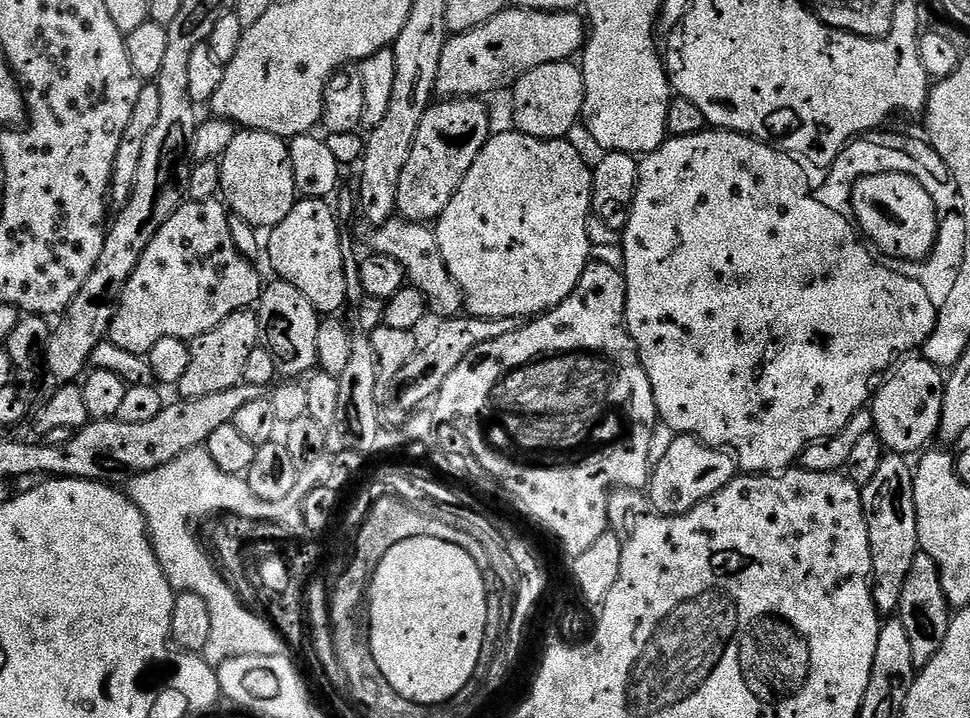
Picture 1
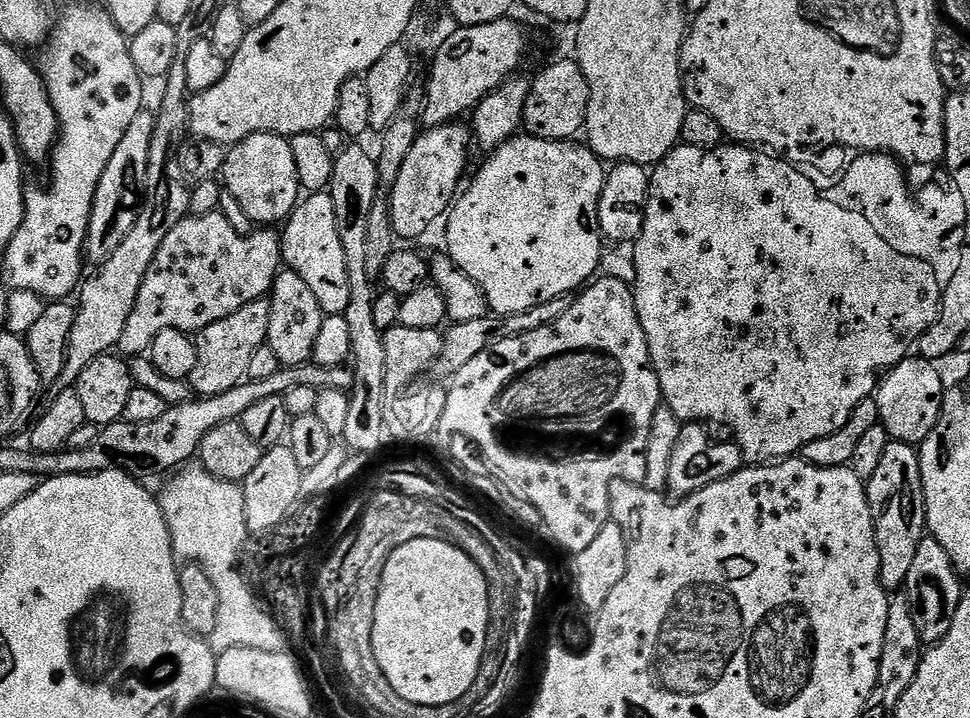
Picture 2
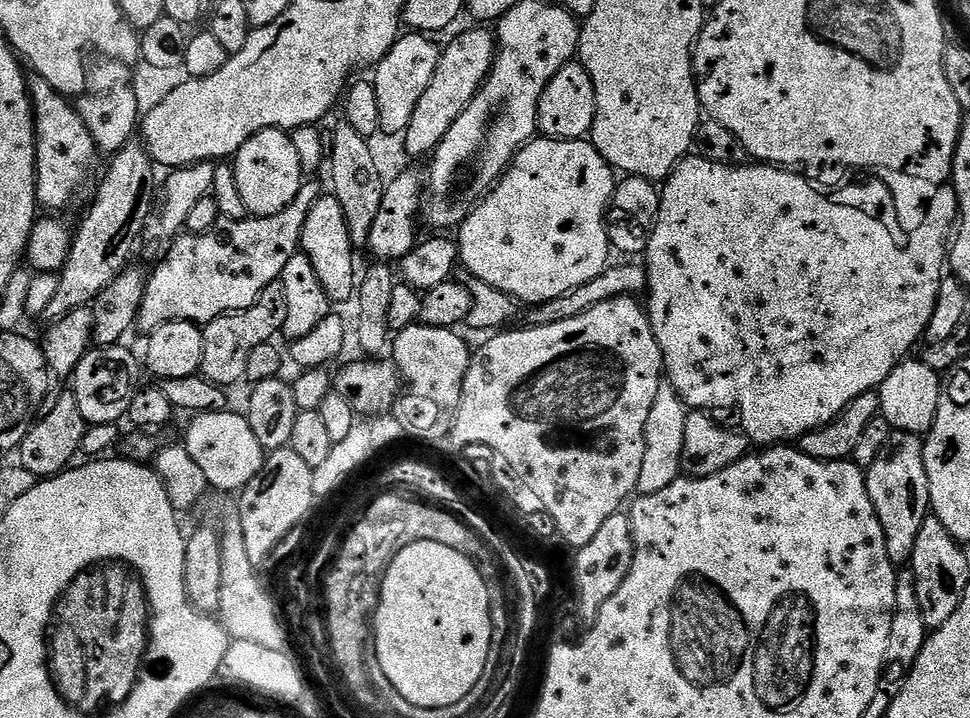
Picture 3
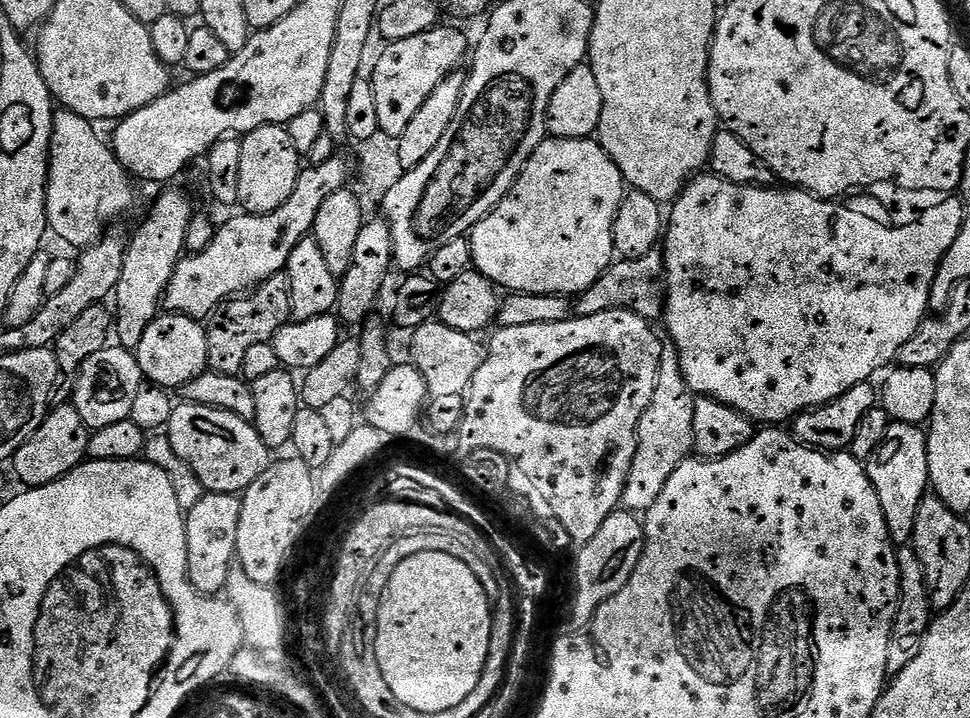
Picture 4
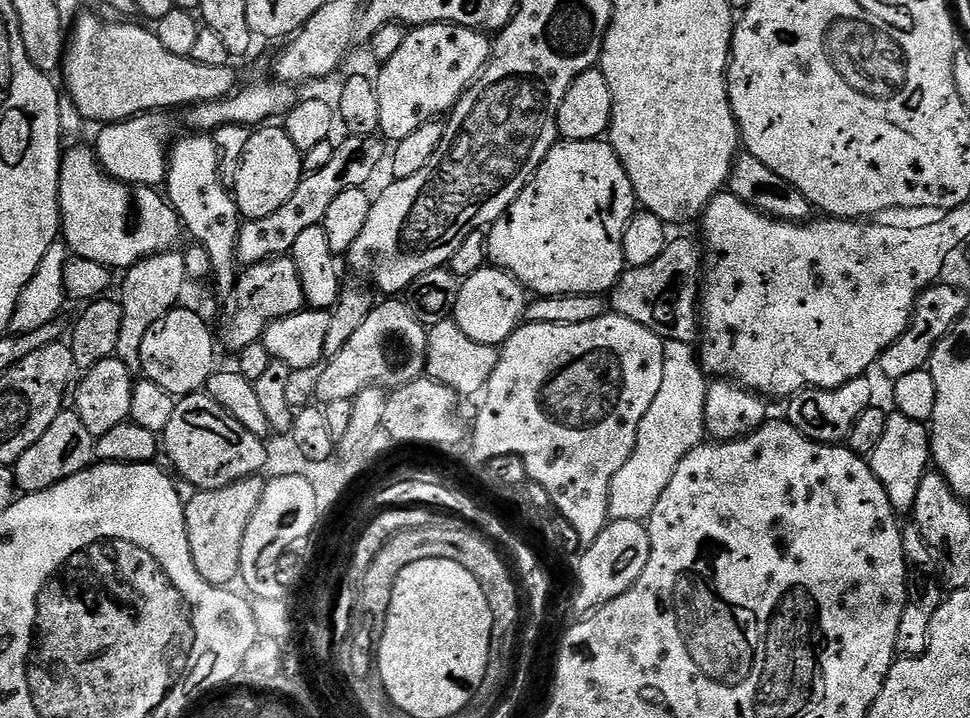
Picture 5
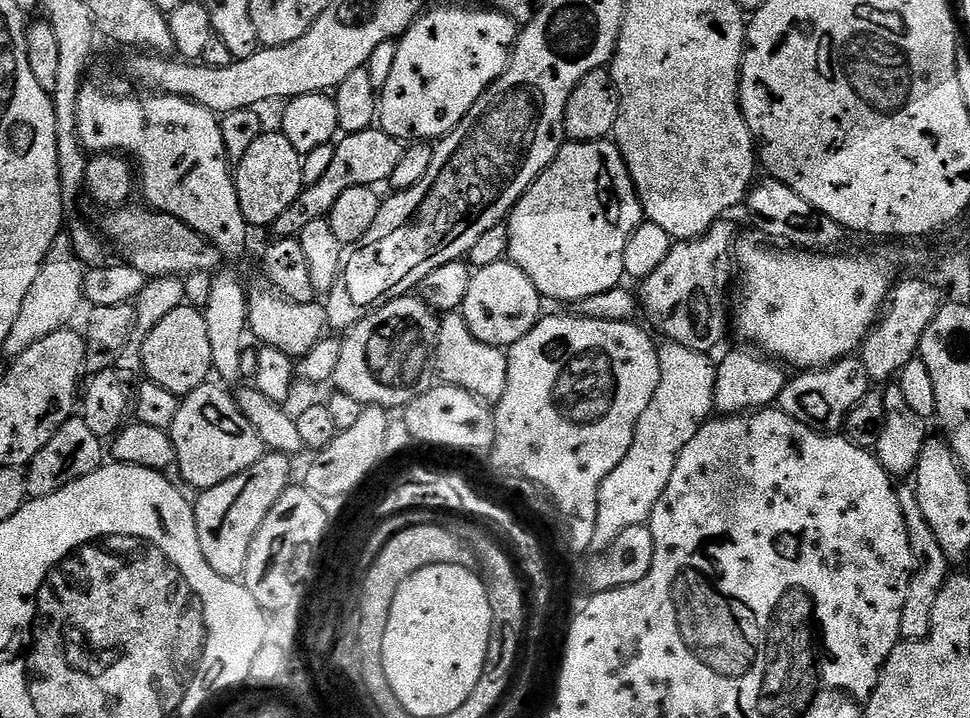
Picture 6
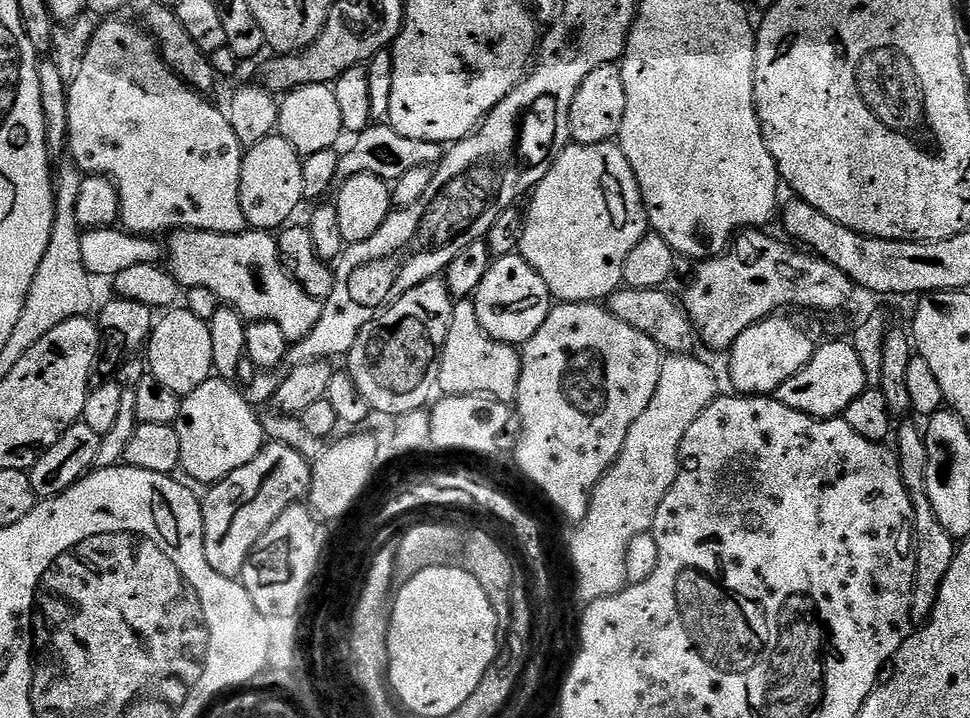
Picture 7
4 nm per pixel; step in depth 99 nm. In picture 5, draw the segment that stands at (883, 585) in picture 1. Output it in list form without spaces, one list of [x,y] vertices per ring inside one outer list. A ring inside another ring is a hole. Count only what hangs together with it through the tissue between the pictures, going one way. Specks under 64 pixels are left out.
[[[893,411],[886,422],[886,434],[882,434],[882,442],[872,452],[870,463],[897,513],[911,513],[914,498],[918,498],[918,486],[922,486],[922,478],[930,470],[929,429],[921,421]]]

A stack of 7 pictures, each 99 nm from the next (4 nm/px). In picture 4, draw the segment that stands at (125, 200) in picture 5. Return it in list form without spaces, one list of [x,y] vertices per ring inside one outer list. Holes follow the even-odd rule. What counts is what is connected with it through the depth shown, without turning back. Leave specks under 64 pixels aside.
[[[67,110],[57,111],[52,118],[46,218],[51,235],[65,240],[75,250],[89,248],[100,241],[136,200],[133,177],[118,162],[111,143],[96,133],[96,128],[93,121]]]

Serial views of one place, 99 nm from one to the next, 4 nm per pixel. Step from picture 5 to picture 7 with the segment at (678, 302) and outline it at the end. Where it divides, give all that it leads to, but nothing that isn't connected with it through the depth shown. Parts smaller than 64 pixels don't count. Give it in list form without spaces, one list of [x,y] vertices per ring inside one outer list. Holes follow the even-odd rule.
[[[741,230],[723,256],[713,256],[695,265],[696,273],[682,295],[682,303],[701,345],[731,349],[742,330],[750,330],[750,326],[777,310],[788,310],[791,304],[796,308],[836,312],[851,302],[852,279],[838,270],[838,266],[791,243],[783,244],[766,233]]]

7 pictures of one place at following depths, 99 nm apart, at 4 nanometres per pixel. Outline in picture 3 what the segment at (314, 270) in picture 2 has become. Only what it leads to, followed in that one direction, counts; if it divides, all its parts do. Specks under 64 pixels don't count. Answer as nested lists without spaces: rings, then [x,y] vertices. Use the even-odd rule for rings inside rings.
[[[321,194],[314,206],[310,206],[310,214],[306,214],[306,226],[302,226],[300,252],[310,258],[310,266],[314,266],[318,282],[322,282],[322,290],[326,290],[329,300],[351,301],[357,295],[358,272],[356,276],[352,239],[346,226],[346,214],[342,214],[342,206],[338,206],[336,195]]]

